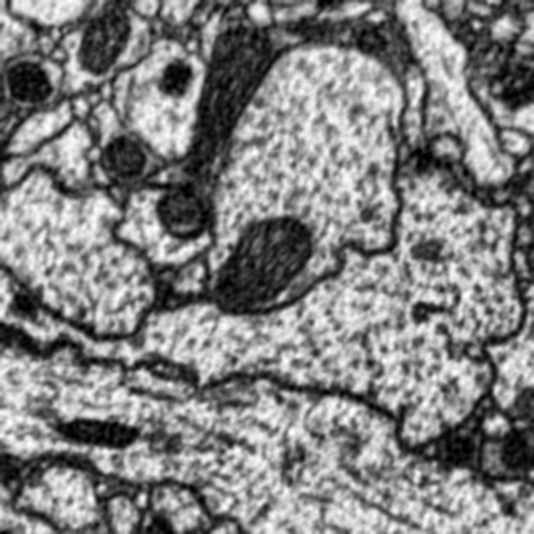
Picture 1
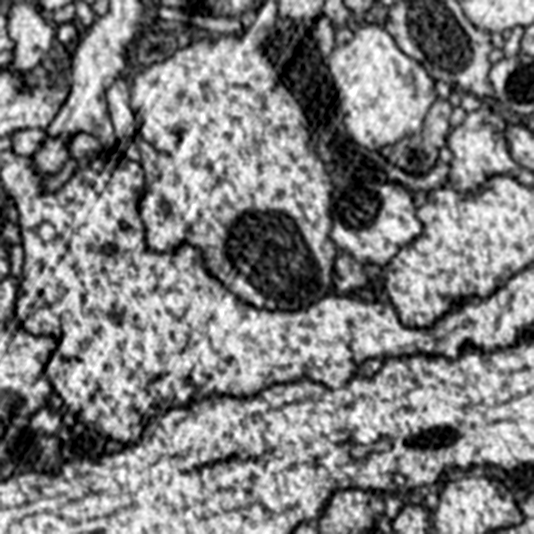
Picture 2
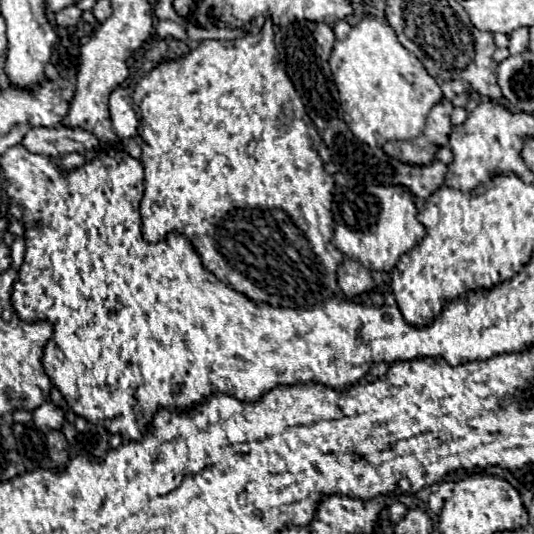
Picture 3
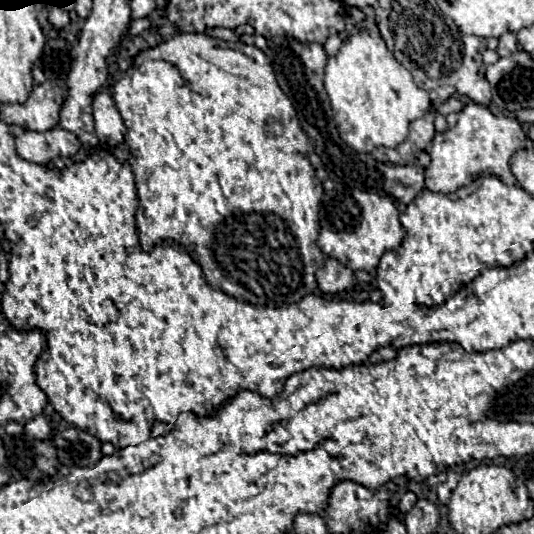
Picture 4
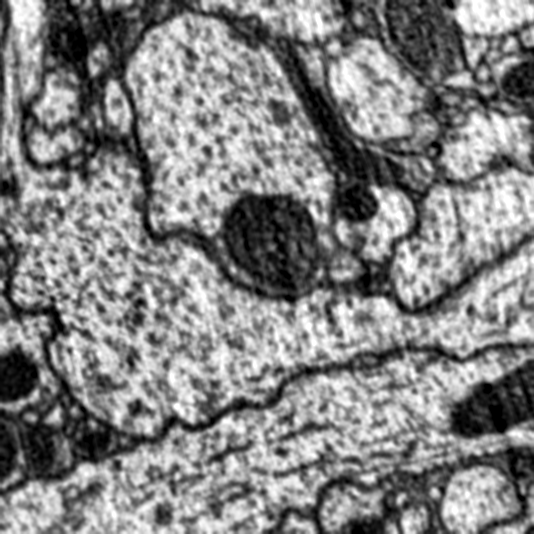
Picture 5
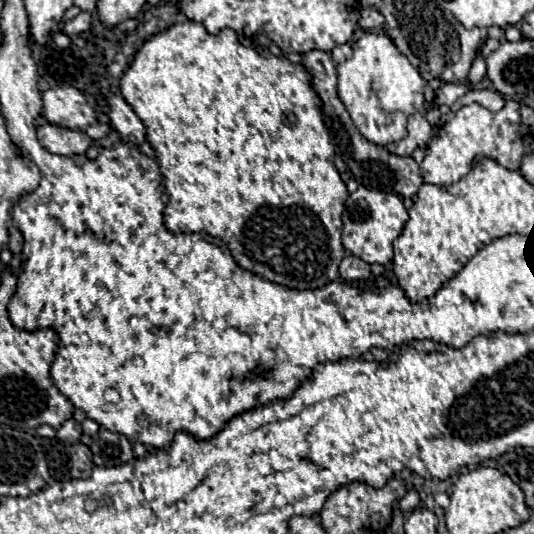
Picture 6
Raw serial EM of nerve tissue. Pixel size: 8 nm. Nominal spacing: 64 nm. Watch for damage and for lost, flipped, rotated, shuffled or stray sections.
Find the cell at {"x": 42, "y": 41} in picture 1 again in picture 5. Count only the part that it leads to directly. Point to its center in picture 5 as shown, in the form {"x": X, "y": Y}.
{"x": 511, "y": 45}

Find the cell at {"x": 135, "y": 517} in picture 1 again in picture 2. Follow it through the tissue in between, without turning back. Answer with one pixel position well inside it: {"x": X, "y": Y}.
{"x": 410, "y": 527}

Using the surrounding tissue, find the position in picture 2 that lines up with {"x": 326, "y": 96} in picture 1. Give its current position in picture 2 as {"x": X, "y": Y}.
{"x": 206, "y": 100}

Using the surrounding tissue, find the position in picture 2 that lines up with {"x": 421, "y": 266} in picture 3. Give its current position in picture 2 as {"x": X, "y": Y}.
{"x": 418, "y": 261}

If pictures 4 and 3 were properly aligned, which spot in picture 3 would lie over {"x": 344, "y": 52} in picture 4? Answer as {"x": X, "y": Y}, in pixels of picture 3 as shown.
{"x": 353, "y": 38}

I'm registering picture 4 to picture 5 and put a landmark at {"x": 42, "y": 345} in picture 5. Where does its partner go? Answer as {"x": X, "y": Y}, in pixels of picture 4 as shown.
{"x": 31, "y": 360}

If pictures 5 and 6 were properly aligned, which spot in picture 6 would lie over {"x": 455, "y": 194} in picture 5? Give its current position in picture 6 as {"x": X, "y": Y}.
{"x": 440, "y": 198}

